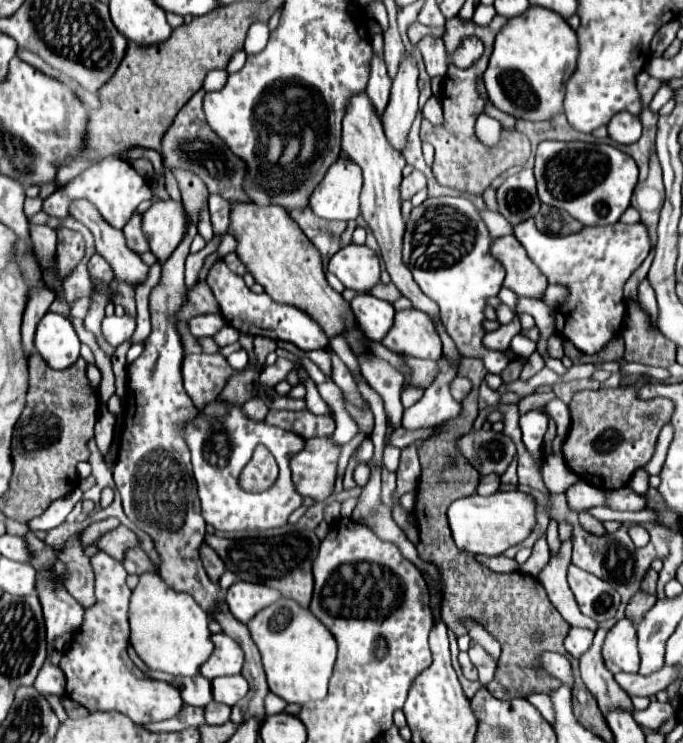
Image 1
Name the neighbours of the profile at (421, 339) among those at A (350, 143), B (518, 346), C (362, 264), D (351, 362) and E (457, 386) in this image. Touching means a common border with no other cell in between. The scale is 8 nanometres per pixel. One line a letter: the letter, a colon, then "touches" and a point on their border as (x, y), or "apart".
A: touches (423, 311)
B: apart
C: apart
D: apart
E: apart

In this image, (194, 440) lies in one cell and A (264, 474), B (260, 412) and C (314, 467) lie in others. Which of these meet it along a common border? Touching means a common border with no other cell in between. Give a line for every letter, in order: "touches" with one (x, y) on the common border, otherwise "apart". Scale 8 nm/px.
A: touches (250, 460)
B: touches (250, 415)
C: touches (290, 470)

